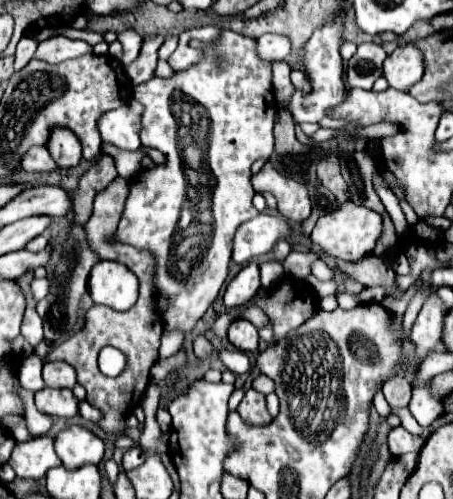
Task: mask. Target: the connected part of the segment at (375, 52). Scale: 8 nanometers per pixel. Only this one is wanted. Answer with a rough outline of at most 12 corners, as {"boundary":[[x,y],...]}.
{"boundary":[[360,43],[348,61],[350,87],[372,89],[382,75],[386,51]]}

